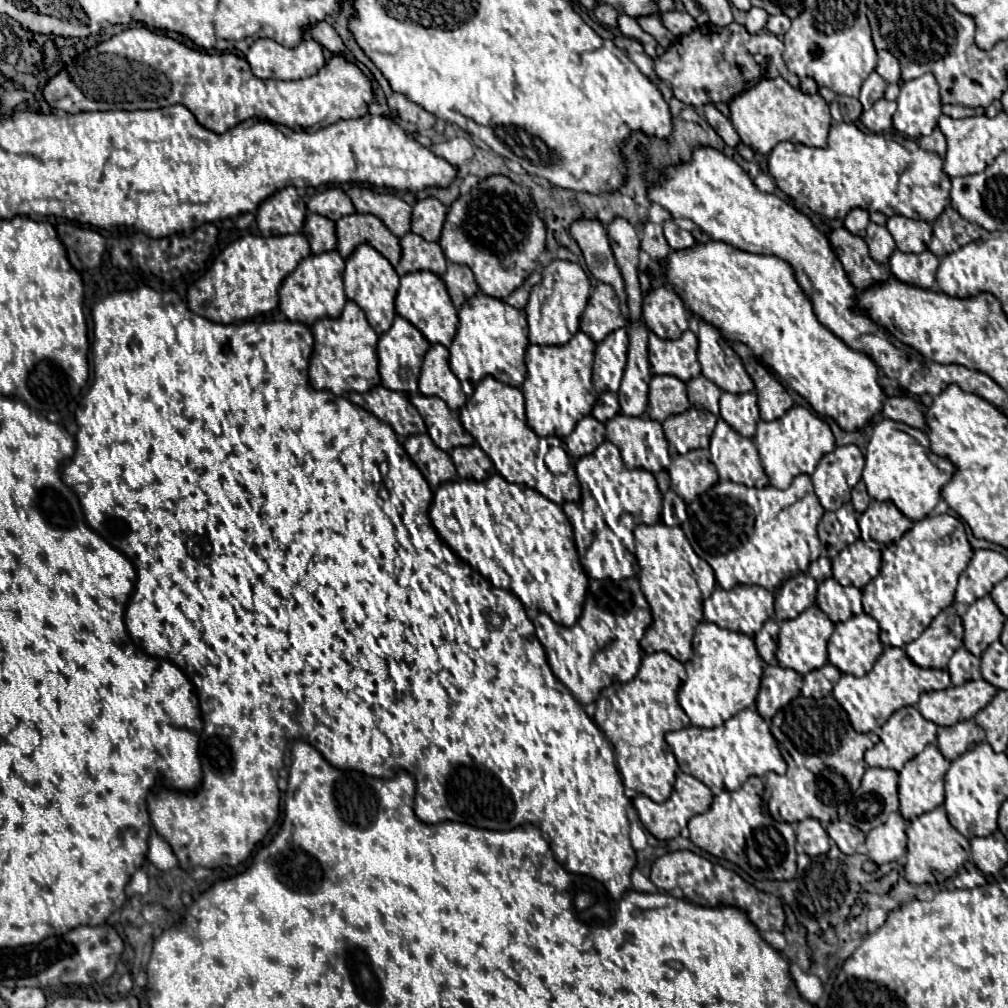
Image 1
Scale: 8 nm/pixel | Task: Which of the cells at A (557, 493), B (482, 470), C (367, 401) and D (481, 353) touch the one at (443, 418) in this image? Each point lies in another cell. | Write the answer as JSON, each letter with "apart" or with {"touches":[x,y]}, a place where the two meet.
{"A":{"touches":[465,428]},"B":{"touches":[461,445]},"C":{"touches":[418,412]},"D":"apart"}

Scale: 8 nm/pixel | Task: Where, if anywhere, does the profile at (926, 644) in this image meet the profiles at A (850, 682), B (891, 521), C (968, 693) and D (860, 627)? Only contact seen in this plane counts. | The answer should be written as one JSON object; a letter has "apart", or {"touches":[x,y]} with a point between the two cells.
{"A":{"touches":[918,664]},"B":"apart","C":"apart","D":"apart"}

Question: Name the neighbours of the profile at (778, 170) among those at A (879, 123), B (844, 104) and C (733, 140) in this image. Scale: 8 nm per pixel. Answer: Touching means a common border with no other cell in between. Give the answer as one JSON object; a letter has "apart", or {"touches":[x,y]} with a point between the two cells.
{"A":{"touches":[873,131]},"B":{"touches":[845,122]},"C":"apart"}

